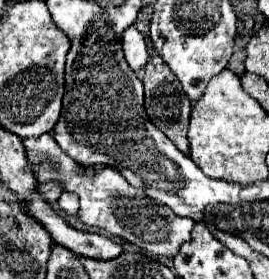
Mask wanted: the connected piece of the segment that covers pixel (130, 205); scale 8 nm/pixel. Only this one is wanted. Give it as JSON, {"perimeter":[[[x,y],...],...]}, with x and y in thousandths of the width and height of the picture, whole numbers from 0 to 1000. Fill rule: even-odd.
{"perimeter":[[[167,477],[152,491],[108,491],[86,505],[108,599],[145,656],[212,649],[234,685],[279,692],[294,706],[294,785],[323,814],[368,814],[390,821],[405,842],[442,849],[457,864],[480,864],[509,885],[524,885],[539,907],[591,914],[591,921],[651,921],[673,871],[703,857],[710,821],[725,806],[717,785],[636,771],[621,785],[621,742],[591,728],[561,728],[561,713],[532,692],[494,677],[494,663],[472,656],[465,634],[450,634],[413,599],[368,606],[353,627],[323,627],[316,599],[286,577],[271,577],[257,556],[227,541],[212,505],[190,477]]]}

